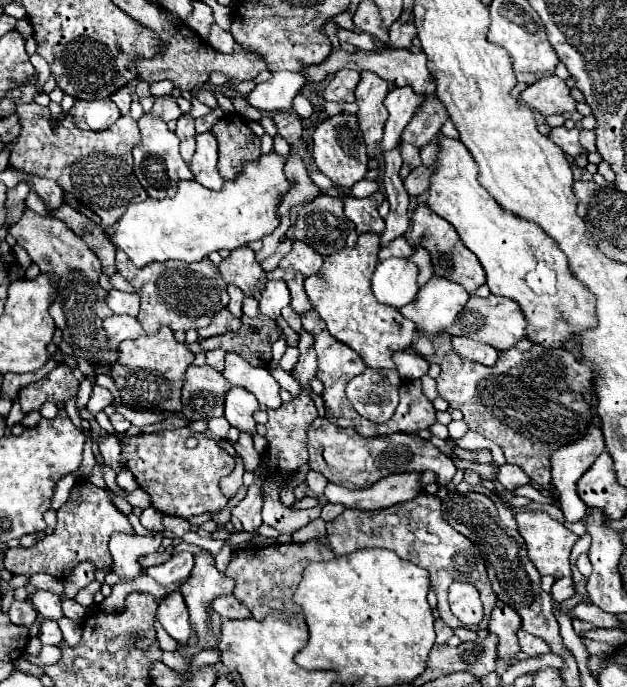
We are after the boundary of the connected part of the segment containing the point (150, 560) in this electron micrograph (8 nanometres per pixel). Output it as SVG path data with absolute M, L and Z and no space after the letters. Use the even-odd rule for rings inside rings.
M157 551L157 553L151 553L151 555L143 555L141 559L139 559L139 565L143 567L143 569L147 569L147 567L153 567L153 565L159 565L159 563L165 563L165 561L169 561L171 559L171 555L167 553L167 551Z

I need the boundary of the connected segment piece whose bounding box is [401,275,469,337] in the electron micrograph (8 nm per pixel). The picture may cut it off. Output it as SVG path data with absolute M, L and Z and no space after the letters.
M433 275L417 293L417 299L411 305L405 305L401 313L411 319L423 335L437 337L453 323L467 299L469 293L459 283Z

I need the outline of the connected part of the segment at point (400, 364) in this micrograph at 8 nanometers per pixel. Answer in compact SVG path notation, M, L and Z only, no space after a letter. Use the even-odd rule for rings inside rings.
M409 351L395 353L393 361L397 365L397 371L399 371L401 379L419 379L419 377L427 375L427 371L429 371L429 363L423 357L417 357Z

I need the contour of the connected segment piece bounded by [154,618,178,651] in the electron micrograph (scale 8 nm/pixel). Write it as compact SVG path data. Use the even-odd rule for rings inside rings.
M156 618L154 620L154 627L160 648L164 651L175 651L178 645L177 642L169 636Z

